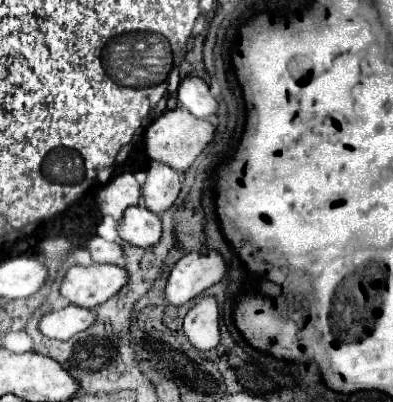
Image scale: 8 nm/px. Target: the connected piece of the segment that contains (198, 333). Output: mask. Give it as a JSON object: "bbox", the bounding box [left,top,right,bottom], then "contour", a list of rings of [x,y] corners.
{"bbox":[185,296,219,350],"contour":[[[205,296],[185,316],[185,336],[199,350],[211,350],[219,344],[219,304],[215,296]]]}

